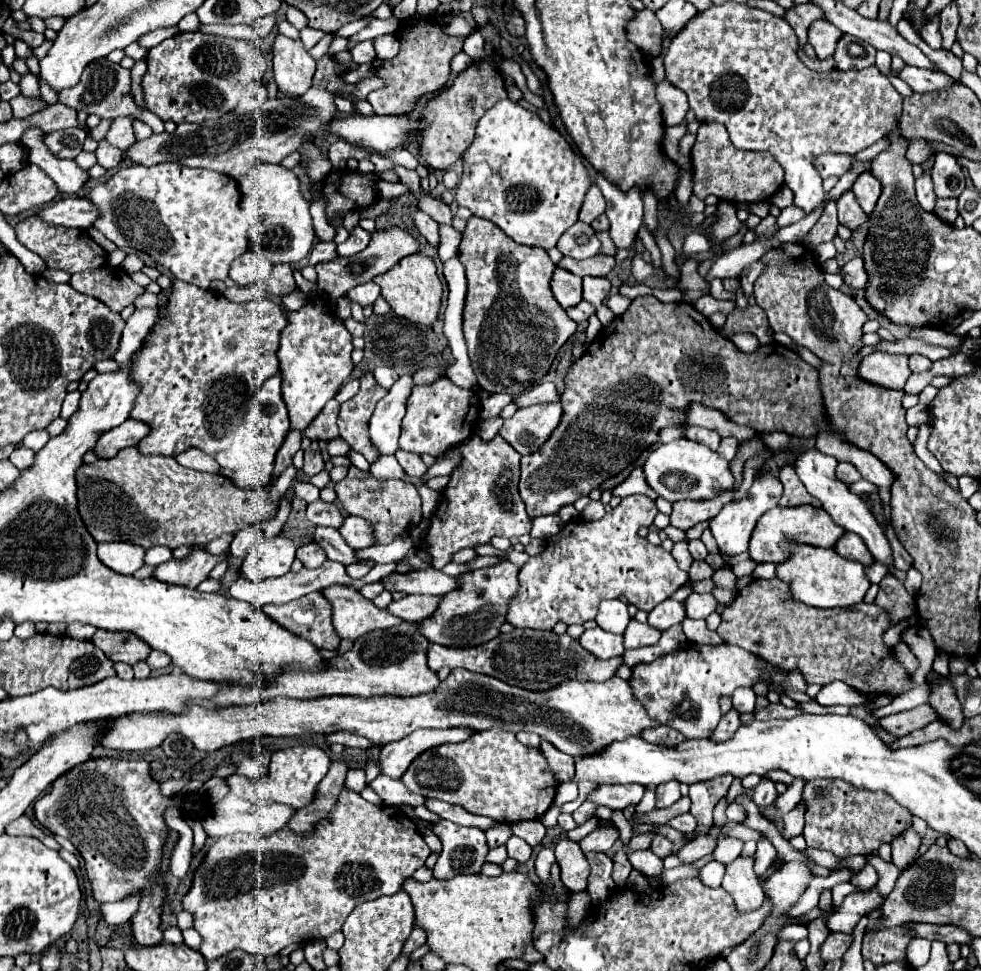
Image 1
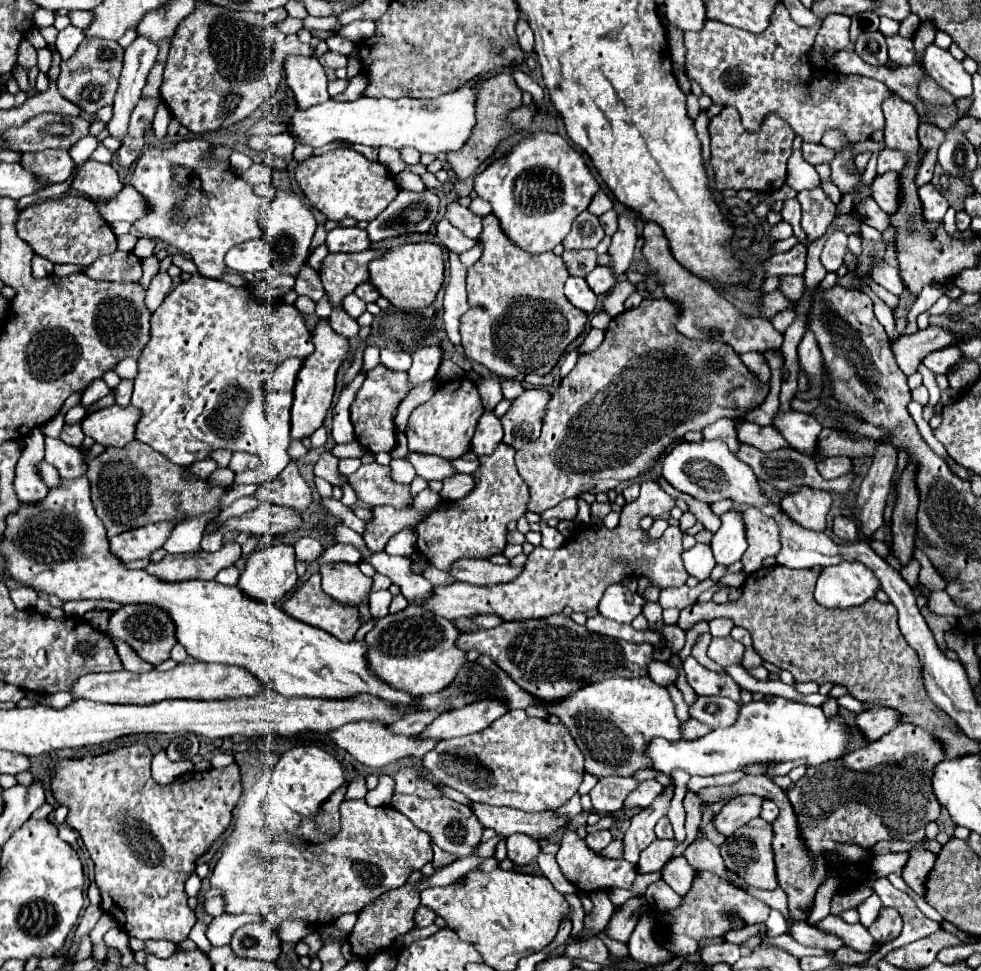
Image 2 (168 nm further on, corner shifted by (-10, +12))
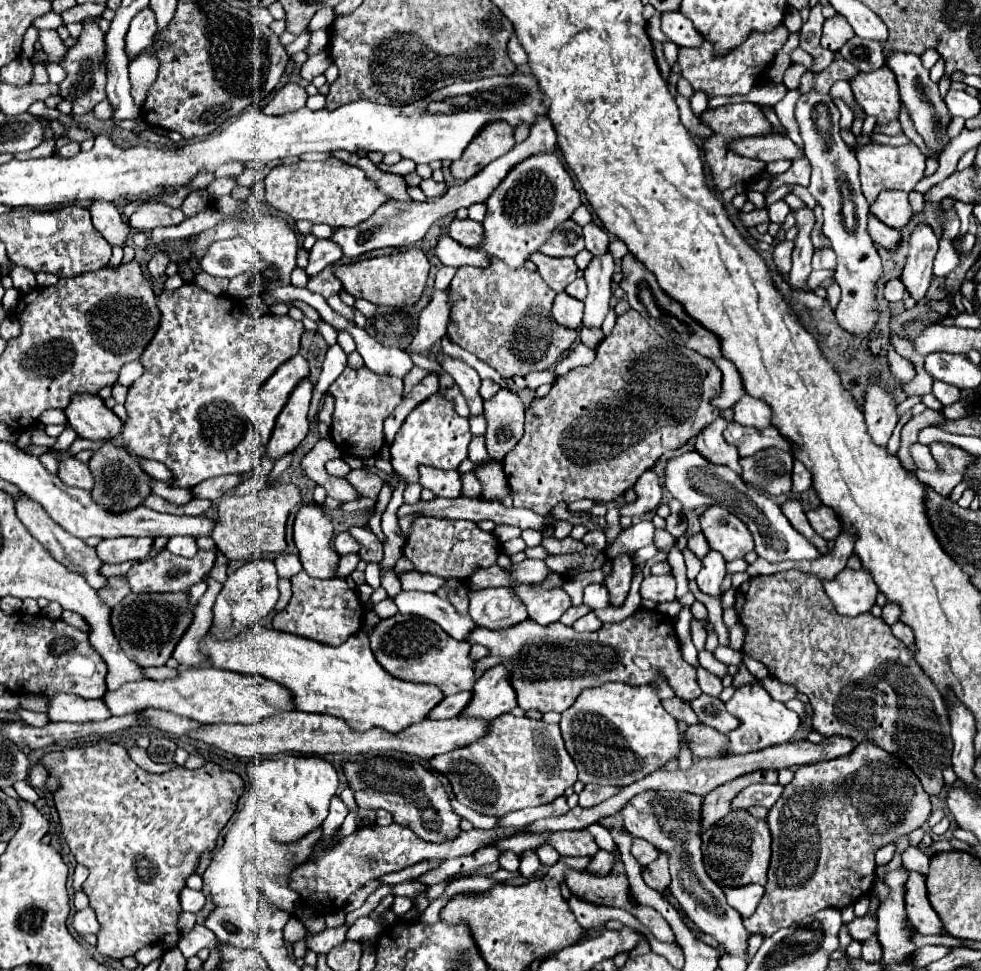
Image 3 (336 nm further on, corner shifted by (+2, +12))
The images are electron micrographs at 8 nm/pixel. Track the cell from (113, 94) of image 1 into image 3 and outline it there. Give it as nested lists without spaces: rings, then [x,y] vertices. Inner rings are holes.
[[[85,17],[81,21],[81,25],[83,25],[83,33],[79,35],[79,43],[69,49],[65,61],[61,63],[61,67],[67,71],[67,79],[59,85],[63,99],[73,103],[73,115],[85,115],[97,103],[107,99],[107,93],[105,93],[107,73],[105,73],[105,65],[103,65],[105,35],[97,25],[97,17]]]

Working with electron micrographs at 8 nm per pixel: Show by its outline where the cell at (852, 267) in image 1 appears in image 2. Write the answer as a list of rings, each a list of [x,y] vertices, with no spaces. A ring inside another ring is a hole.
[[[879,259],[873,263],[873,269],[871,269],[871,275],[873,279],[883,285],[887,291],[891,291],[893,295],[899,295],[903,291],[903,283],[899,279],[899,271],[895,267],[891,267],[885,259]]]

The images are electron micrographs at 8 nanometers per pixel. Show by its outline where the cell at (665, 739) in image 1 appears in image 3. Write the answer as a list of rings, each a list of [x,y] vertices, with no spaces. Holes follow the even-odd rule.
[[[689,725],[685,731],[691,741],[691,751],[695,757],[721,757],[727,753],[727,735],[707,727],[707,725]]]

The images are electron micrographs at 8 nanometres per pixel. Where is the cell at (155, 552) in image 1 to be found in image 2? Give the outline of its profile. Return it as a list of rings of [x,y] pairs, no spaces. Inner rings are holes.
[[[199,517],[199,521],[187,521],[187,525],[177,525],[169,539],[165,541],[163,549],[167,553],[197,553],[201,547],[201,539],[203,539],[203,529],[207,525],[209,517]]]

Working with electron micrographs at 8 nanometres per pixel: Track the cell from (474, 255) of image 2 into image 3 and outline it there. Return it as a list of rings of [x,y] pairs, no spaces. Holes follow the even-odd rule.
[[[539,153],[511,169],[485,205],[487,215],[483,221],[485,233],[481,249],[487,249],[487,253],[503,261],[509,269],[519,269],[527,257],[543,245],[543,239],[551,235],[551,229],[571,217],[581,205],[581,199],[559,157],[555,153]]]

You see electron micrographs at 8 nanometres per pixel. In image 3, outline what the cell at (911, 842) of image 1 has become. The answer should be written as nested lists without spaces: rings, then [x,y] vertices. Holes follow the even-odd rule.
[[[911,871],[907,879],[907,915],[913,929],[921,935],[941,935],[943,923],[927,899],[925,877]]]

